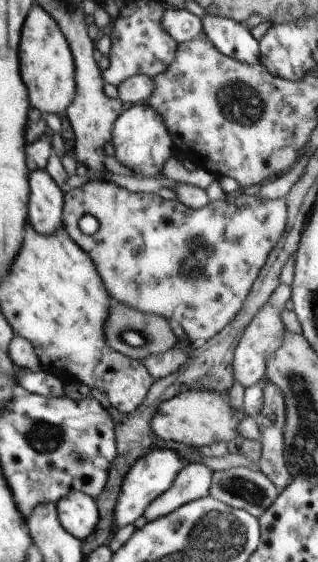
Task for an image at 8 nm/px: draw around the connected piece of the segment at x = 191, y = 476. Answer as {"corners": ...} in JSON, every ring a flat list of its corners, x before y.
{"corners":[[186,463,173,485,156,497,144,511,147,522,159,519,178,507,210,495,213,470,201,463]]}

